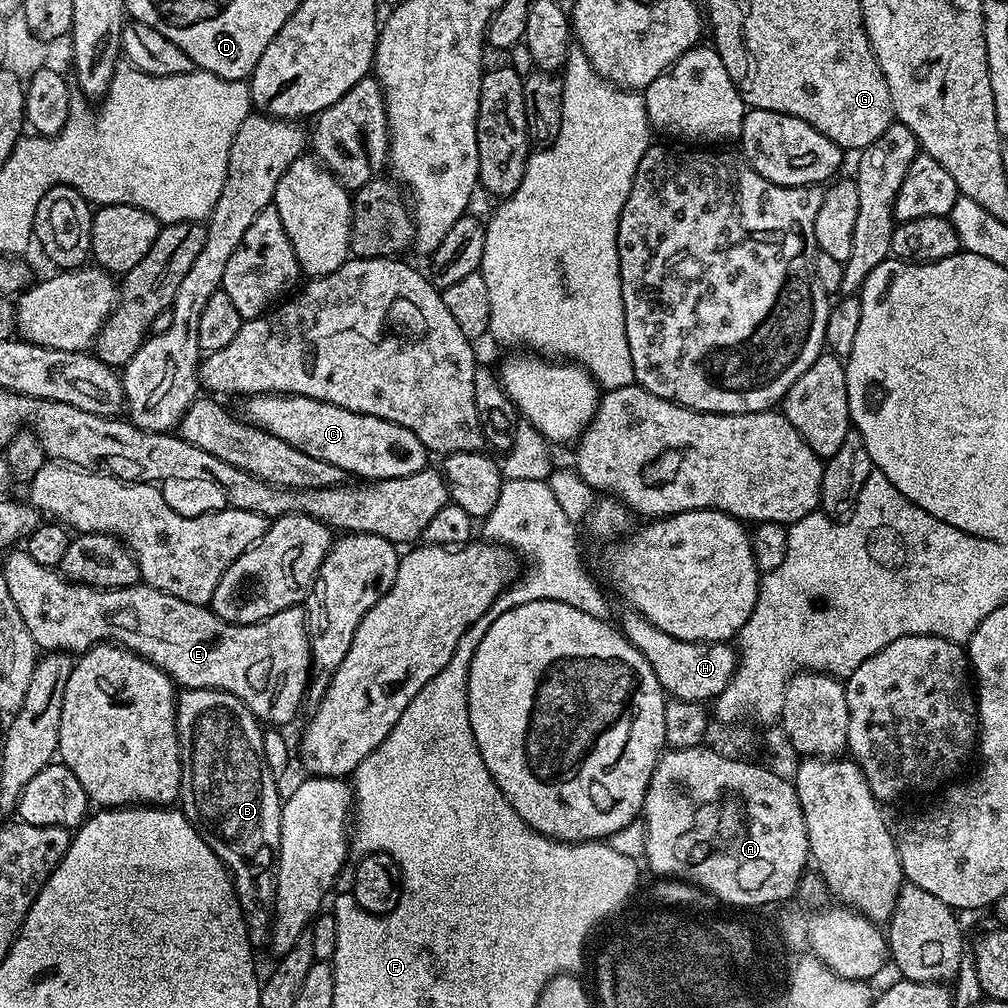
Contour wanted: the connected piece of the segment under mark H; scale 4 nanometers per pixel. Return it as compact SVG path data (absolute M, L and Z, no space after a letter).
M631 610L618 621L618 627L631 644L643 654L658 682L669 697L689 702L712 702L726 690L736 673L738 652L731 643L700 644L686 642L658 630L646 617Z

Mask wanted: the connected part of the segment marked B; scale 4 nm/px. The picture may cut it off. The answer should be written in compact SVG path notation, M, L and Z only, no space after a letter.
M185 688L176 698L176 729L182 762L179 807L184 817L200 831L206 846L228 867L242 918L248 923L252 947L263 949L268 942L272 911L276 909L276 853L280 851L282 792L276 789L277 777L273 776L270 766L266 766L261 721L234 694L213 688Z

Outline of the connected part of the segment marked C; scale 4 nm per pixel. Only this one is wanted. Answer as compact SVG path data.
M265 394L247 397L243 404L242 416L249 424L290 442L302 454L322 458L322 462L330 462L330 466L338 466L349 477L364 482L406 478L406 474L418 474L418 470L430 464L430 453L422 438L414 430L406 430L406 426L398 426L386 418L358 414L305 396Z

